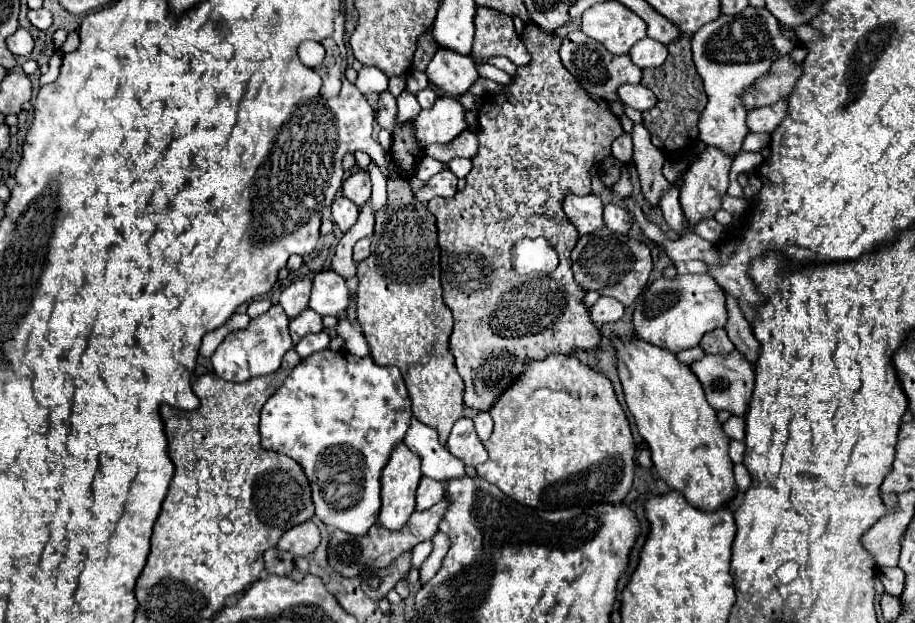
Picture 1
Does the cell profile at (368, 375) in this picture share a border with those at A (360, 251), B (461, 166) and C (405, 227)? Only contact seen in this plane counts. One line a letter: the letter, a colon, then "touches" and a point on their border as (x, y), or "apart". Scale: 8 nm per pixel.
A: apart
B: apart
C: touches (402, 379)

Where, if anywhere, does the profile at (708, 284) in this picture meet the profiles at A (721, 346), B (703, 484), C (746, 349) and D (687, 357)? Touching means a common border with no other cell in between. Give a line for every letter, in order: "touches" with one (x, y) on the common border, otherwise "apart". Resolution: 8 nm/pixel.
A: touches (710, 331)
B: touches (654, 344)
C: touches (726, 310)
D: touches (687, 348)

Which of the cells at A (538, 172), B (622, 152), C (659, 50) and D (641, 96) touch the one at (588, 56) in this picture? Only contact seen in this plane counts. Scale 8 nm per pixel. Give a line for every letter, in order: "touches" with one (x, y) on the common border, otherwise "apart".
A: touches (576, 78)
B: apart
C: touches (633, 61)
D: touches (622, 84)

